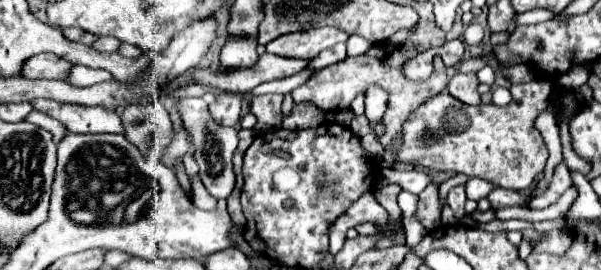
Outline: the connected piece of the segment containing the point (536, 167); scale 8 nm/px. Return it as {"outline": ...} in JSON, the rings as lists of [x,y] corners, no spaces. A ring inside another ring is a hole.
{"outline":[[[532,79],[514,85],[514,99],[506,107],[494,103],[466,107],[448,93],[438,93],[424,101],[402,125],[400,147],[384,149],[378,157],[378,167],[392,167],[394,163],[412,163],[446,173],[464,173],[492,181],[504,189],[528,191],[536,175],[544,173],[548,149],[542,135],[534,129],[534,119],[546,111],[550,103],[552,83],[548,79]],[[446,113],[446,129],[444,129]]]}

